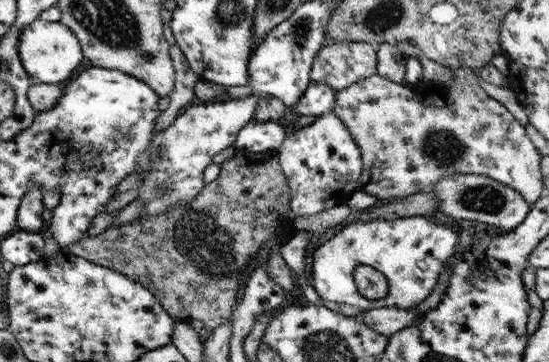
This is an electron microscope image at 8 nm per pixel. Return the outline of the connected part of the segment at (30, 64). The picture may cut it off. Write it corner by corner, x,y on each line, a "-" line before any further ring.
36,19
19,32
18,58
24,71
37,83
64,85
85,66
82,50
74,33
56,22

